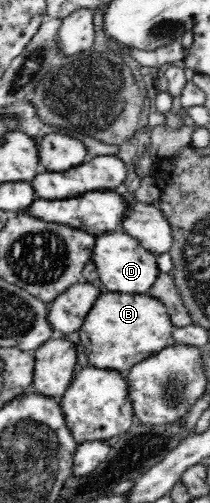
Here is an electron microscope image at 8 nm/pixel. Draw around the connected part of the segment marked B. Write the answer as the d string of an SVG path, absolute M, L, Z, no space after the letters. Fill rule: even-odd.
M103 289L99 291L78 333L85 355L93 367L125 374L137 362L170 345L174 328L161 300L148 294L109 293Z

